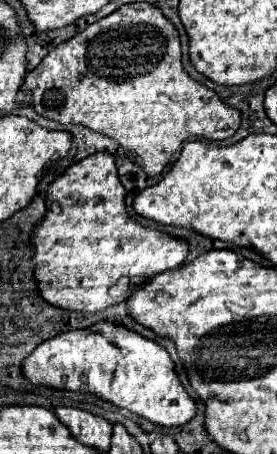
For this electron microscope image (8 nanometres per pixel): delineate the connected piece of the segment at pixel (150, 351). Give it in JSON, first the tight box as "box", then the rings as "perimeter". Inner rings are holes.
{"box":[21,322,197,426],"perimeter":[[[99,322],[85,330],[69,330],[39,344],[21,362],[21,372],[33,386],[95,394],[105,402],[127,408],[157,426],[187,424],[197,406],[181,386],[165,348],[133,330]]]}

